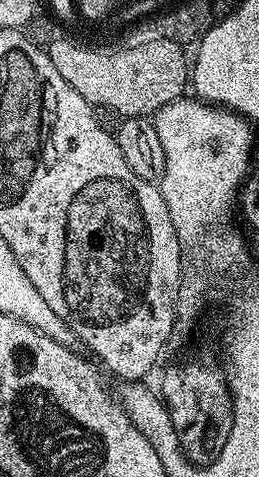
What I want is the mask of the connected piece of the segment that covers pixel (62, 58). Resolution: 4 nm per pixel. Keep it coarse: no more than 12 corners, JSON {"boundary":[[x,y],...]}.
{"boundary":[[176,41],[128,51],[53,45],[94,109],[152,117],[187,88]]}

